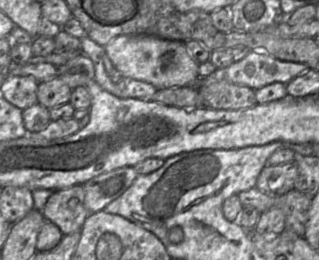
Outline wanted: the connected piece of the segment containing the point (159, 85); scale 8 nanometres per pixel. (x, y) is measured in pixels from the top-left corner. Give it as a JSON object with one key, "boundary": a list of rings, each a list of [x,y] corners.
{"boundary":[[[146,34],[120,35],[104,46],[114,67],[124,78],[144,81],[157,90],[196,85],[199,63],[191,56],[182,41],[168,40]]]}

